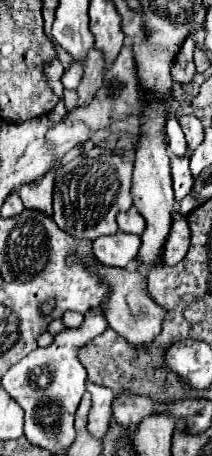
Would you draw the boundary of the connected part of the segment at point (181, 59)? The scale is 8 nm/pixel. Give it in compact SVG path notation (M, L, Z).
M191 36L185 38L185 42L181 44L175 60L173 60L173 70L171 76L177 82L191 82L193 74L195 74L195 64L193 64L193 50L195 50L195 42Z

